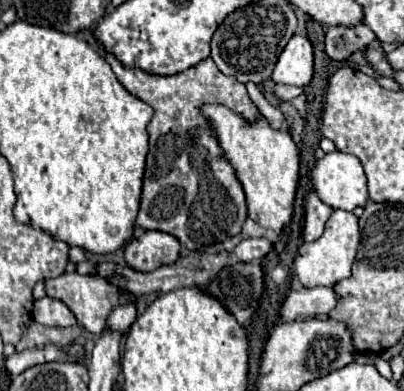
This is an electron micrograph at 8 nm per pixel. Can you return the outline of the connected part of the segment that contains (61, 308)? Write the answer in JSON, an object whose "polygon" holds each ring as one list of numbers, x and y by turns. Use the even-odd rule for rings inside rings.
{"polygon":[[44,297,44,299,36,301,32,317,34,317,36,323,42,323,42,325,48,325,48,327,76,325,74,313,60,299,54,299,54,297]]}

